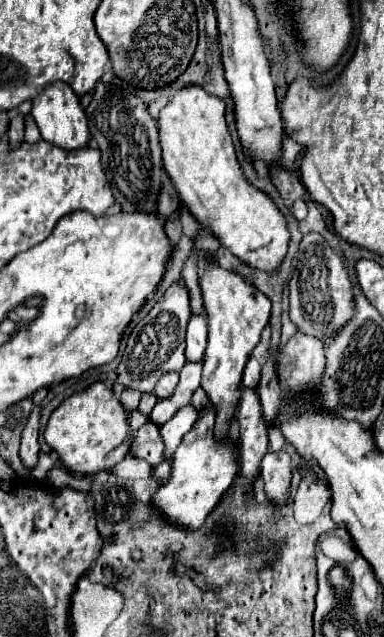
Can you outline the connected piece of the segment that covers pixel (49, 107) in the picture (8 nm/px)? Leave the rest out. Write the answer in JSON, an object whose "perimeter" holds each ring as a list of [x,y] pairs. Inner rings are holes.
{"perimeter":[[[53,81],[53,85],[45,87],[41,91],[41,97],[37,97],[37,101],[33,101],[33,109],[31,109],[37,127],[41,131],[41,137],[61,149],[79,149],[85,147],[89,141],[89,127],[87,127],[87,117],[85,111],[79,103],[79,97],[73,93],[73,89],[69,89],[67,83],[63,81]]]}

